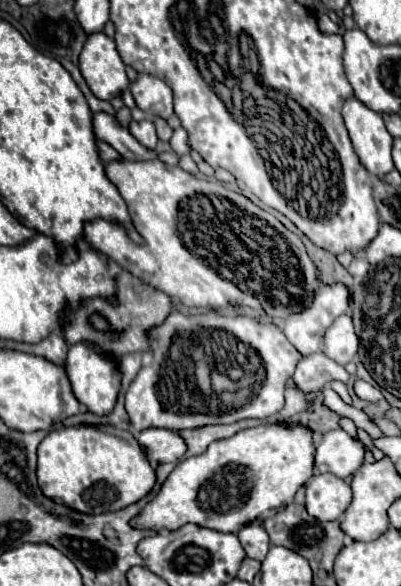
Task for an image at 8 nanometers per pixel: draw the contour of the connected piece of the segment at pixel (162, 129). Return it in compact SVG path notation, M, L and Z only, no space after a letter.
M153 118L153 122L155 122L155 126L157 126L157 136L159 136L159 140L169 142L173 130L171 130L171 126L167 124L167 120L163 120L163 118Z

